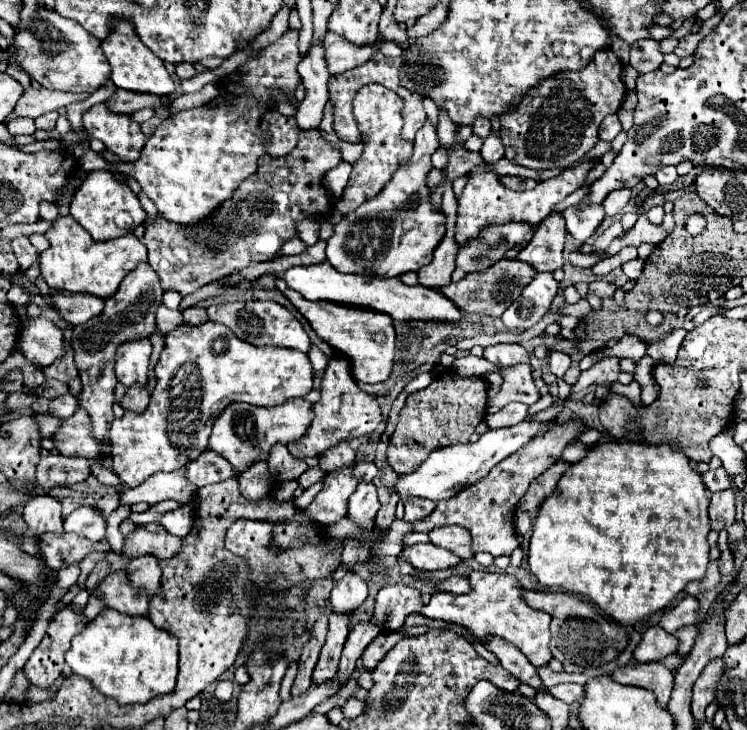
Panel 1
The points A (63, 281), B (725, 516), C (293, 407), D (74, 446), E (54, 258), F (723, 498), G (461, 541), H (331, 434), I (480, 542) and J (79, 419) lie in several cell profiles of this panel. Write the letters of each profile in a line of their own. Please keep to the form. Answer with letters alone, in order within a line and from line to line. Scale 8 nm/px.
A E
B F
C
D J
G
H
I

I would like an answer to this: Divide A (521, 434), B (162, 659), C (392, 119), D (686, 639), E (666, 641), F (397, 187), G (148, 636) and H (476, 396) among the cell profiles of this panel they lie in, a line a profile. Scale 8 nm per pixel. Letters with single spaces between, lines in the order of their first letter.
A
B G
C
D
E
F
H

